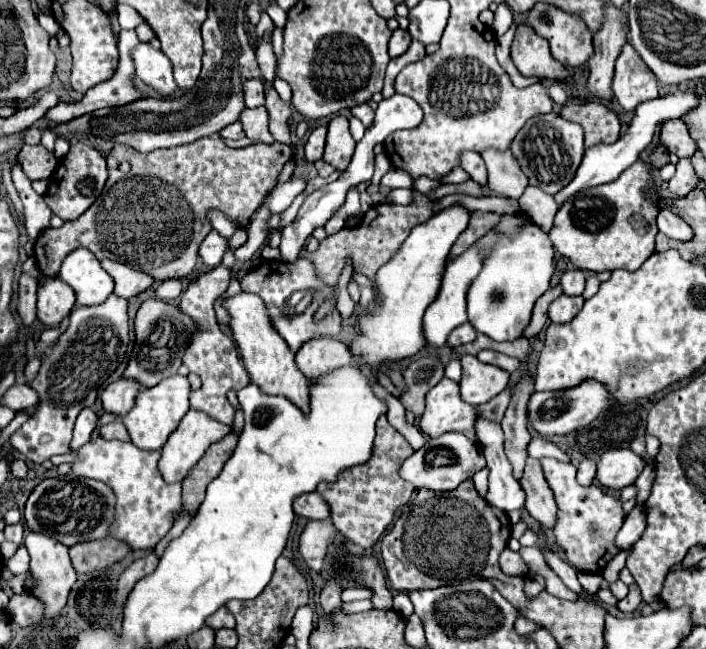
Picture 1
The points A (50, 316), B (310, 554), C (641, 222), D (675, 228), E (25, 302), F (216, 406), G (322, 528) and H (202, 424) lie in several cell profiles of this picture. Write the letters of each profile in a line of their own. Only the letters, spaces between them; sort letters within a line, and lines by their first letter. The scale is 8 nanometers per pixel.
A
B G
C
D
E
F
H

